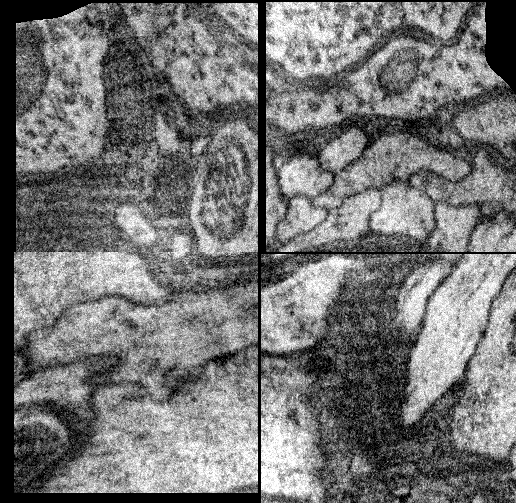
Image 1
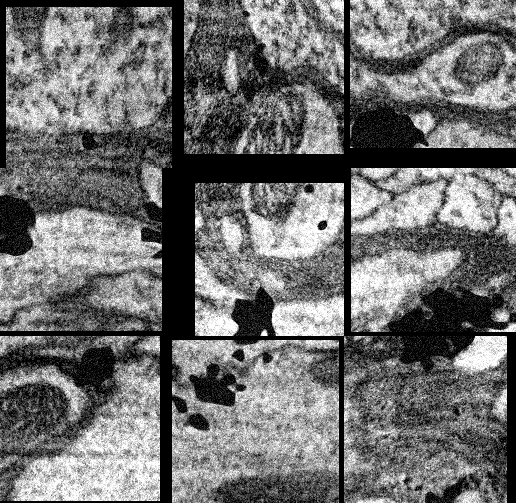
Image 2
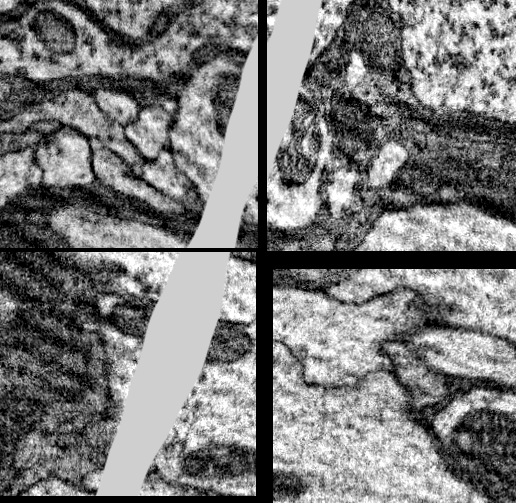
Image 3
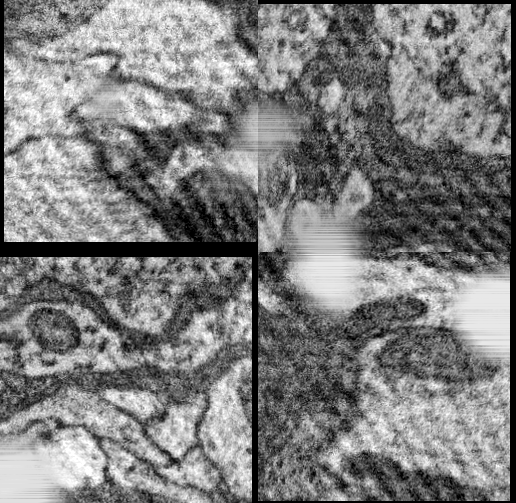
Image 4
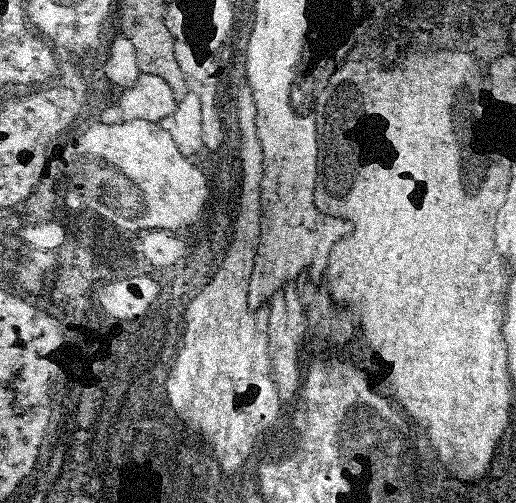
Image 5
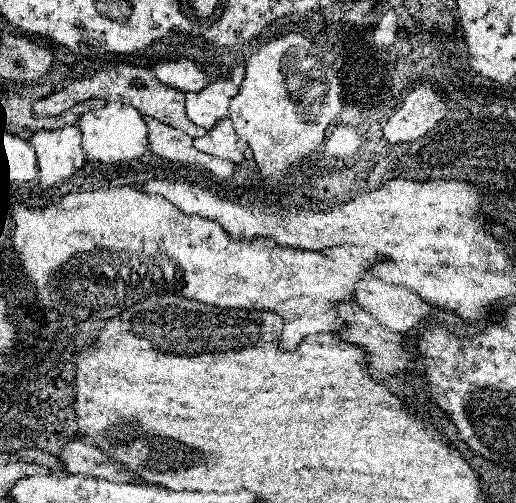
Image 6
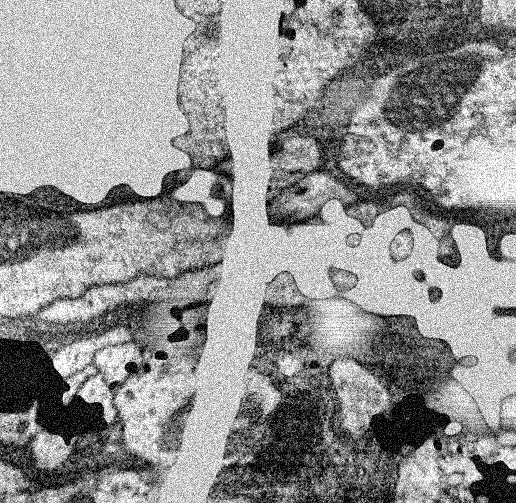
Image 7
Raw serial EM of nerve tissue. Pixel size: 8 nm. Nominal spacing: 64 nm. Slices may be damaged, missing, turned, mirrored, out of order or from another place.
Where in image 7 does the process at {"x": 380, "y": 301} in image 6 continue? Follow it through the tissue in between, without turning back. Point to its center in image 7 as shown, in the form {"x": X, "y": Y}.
{"x": 317, "y": 192}

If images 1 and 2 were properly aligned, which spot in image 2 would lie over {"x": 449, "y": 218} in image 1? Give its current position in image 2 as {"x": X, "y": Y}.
{"x": 509, "y": 222}

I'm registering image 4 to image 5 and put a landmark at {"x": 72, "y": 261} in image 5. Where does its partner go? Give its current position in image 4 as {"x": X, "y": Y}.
{"x": 343, "y": 121}

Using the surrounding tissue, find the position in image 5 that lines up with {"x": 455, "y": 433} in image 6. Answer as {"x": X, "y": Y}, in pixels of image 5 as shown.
{"x": 395, "y": 400}

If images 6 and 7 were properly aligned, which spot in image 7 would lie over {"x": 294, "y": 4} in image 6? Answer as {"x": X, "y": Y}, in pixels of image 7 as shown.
{"x": 224, "y": 493}

